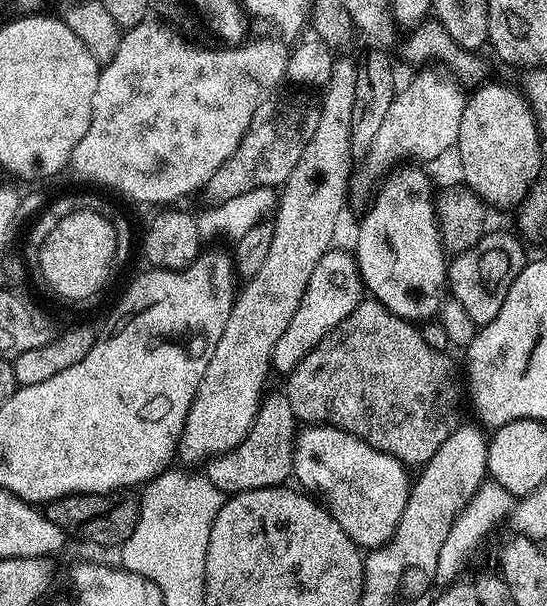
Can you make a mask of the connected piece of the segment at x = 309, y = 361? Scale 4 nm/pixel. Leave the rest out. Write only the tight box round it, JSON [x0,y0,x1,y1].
[283,297,463,469]

